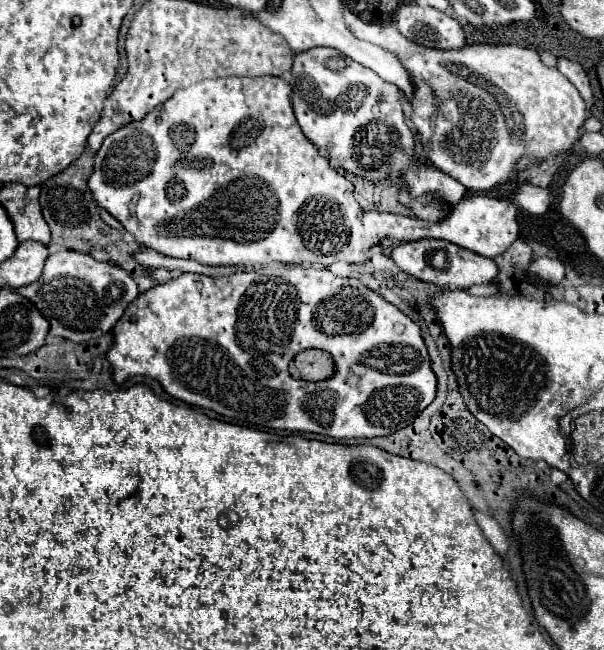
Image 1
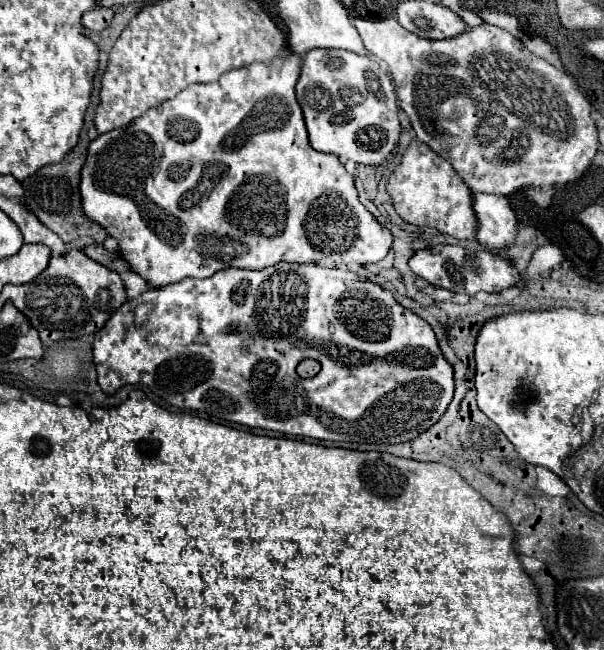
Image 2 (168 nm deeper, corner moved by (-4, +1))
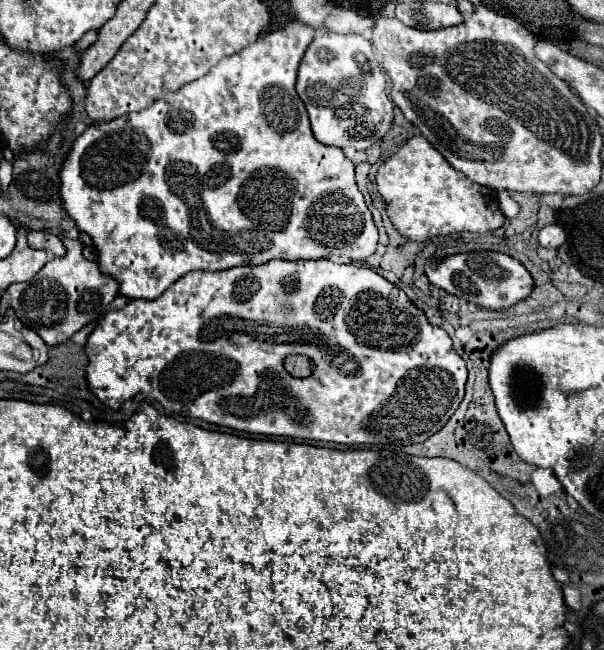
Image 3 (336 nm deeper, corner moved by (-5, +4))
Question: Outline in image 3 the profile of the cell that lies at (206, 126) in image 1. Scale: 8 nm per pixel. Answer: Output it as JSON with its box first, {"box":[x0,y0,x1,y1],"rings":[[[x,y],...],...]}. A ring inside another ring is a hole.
{"box":[60,22,378,298],"rings":[[[290,22],[286,28],[268,32],[260,36],[254,44],[244,48],[234,56],[224,58],[218,66],[214,66],[206,76],[198,78],[182,86],[176,92],[166,94],[164,98],[156,100],[150,108],[120,116],[106,124],[92,124],[84,134],[74,140],[72,150],[68,152],[68,160],[60,170],[60,196],[64,208],[70,218],[76,220],[78,230],[90,234],[98,248],[98,264],[100,270],[114,276],[120,282],[120,294],[128,298],[158,298],[170,284],[174,284],[180,276],[192,270],[228,270],[234,266],[248,266],[248,264],[266,264],[274,258],[282,260],[314,260],[314,258],[332,258],[332,256],[346,256],[350,260],[366,260],[378,248],[378,230],[374,226],[372,214],[366,208],[364,196],[360,194],[356,180],[354,180],[354,166],[344,156],[340,148],[320,144],[310,130],[308,114],[302,100],[296,94],[296,72],[298,64],[314,38],[314,30],[300,22]]]}

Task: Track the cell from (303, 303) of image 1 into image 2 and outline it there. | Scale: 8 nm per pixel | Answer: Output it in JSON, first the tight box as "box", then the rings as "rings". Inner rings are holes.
{"box":[93,263,455,443],"rings":[[[277,263],[273,267],[265,267],[261,271],[253,271],[253,269],[223,269],[219,273],[215,273],[213,277],[207,277],[207,279],[185,279],[183,283],[173,283],[171,287],[163,287],[163,291],[145,291],[143,295],[123,303],[123,307],[119,307],[115,311],[115,315],[111,315],[111,319],[103,325],[103,329],[95,335],[95,341],[93,341],[93,361],[95,361],[95,367],[97,367],[97,383],[99,387],[107,393],[107,395],[115,395],[123,385],[137,385],[137,383],[143,383],[147,385],[159,399],[167,401],[171,407],[177,407],[177,409],[183,409],[183,411],[203,411],[211,417],[217,417],[217,419],[225,419],[225,421],[231,421],[231,423],[239,423],[239,425],[245,425],[245,427],[251,427],[251,429],[267,429],[267,431],[277,431],[277,433],[285,433],[285,435],[297,435],[297,437],[309,437],[309,439],[319,439],[319,441],[351,441],[351,443],[405,443],[405,441],[411,441],[415,437],[419,437],[423,431],[427,431],[433,423],[437,423],[443,413],[447,411],[451,399],[453,399],[453,391],[455,391],[455,381],[453,381],[453,365],[445,359],[445,355],[441,353],[439,349],[439,341],[435,337],[435,331],[431,329],[431,325],[421,319],[419,315],[411,313],[409,309],[401,307],[395,297],[391,295],[391,291],[383,289],[381,285],[377,283],[371,283],[369,279],[361,277],[361,275],[355,275],[351,271],[345,271],[345,269],[337,269],[337,267],[321,267],[321,265],[293,265],[293,263]],[[301,359],[315,359],[321,363],[321,371],[319,375],[311,377],[311,379],[301,379],[297,377],[295,373],[295,367],[299,365]],[[205,365],[209,367],[209,377],[207,381],[203,379],[205,375]]]}

